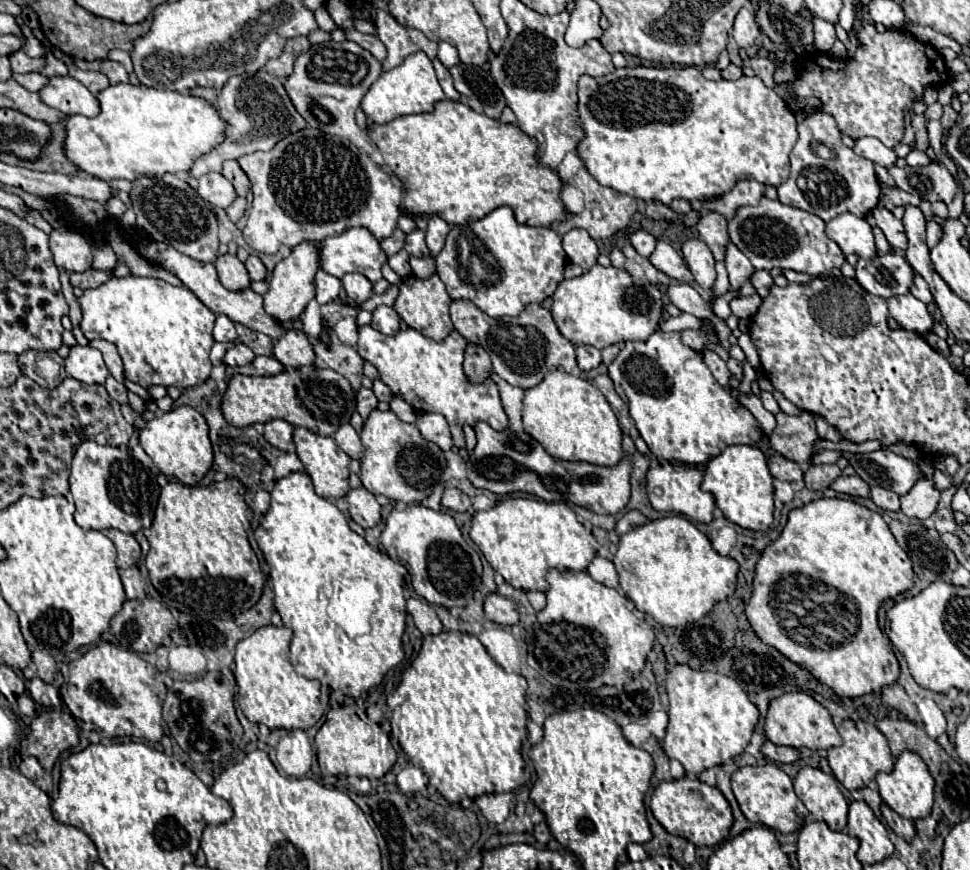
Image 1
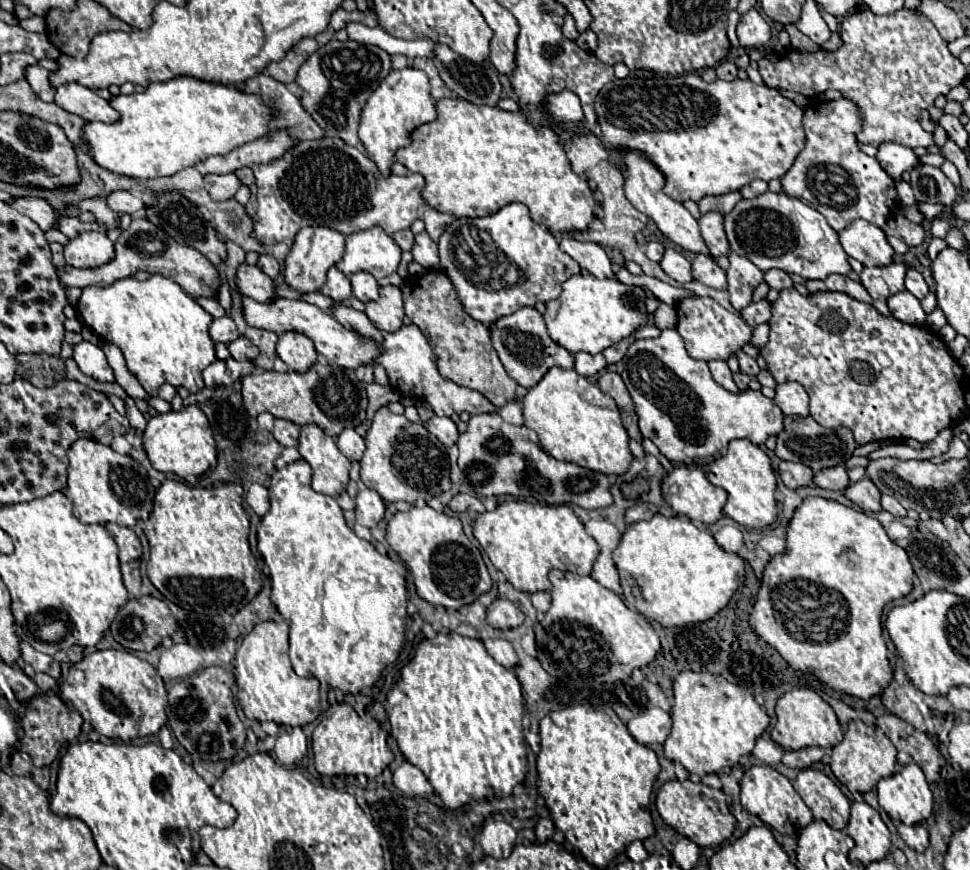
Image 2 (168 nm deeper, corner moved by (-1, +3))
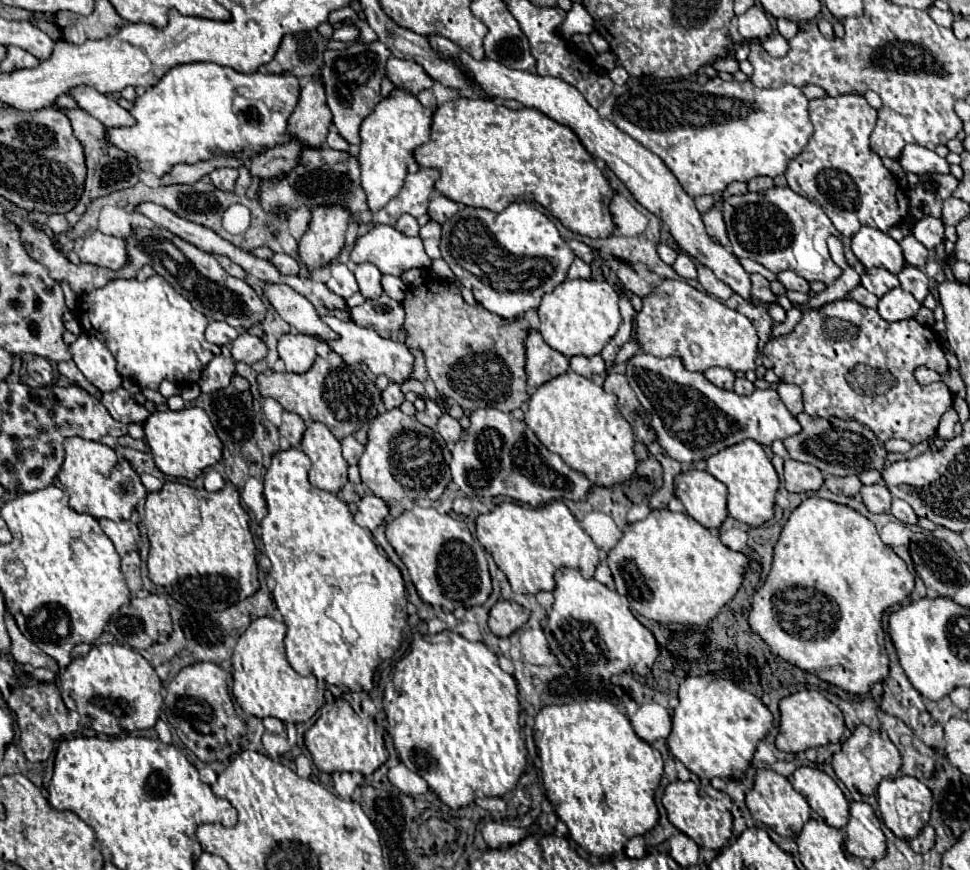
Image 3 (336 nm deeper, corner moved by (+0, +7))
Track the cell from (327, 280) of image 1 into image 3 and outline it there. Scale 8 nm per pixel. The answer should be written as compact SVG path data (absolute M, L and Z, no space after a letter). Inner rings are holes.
M332 261L330 263L330 269L332 269L332 277L330 281L326 283L330 291L334 291L336 295L348 299L352 297L354 293L358 293L358 283L356 283L356 277L354 273L350 271L348 265L344 263L338 263L338 261Z

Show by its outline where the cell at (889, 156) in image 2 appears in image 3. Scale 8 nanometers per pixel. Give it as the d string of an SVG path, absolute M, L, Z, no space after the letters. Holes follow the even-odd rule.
M906 145L898 163L904 167L904 171L914 173L914 175L950 173L948 161L938 157L934 151L922 147L922 145Z

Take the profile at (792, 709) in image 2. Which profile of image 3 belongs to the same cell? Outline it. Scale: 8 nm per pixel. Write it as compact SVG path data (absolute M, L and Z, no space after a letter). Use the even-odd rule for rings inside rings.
M798 691L780 701L780 731L776 737L776 747L784 753L800 753L820 745L838 743L844 733L844 715L818 691Z

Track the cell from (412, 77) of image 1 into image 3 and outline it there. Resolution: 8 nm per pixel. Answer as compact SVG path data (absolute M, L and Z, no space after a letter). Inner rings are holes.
M394 89L392 95L388 99L382 99L376 109L364 119L364 129L360 129L362 145L358 153L358 163L362 189L366 193L370 211L380 211L392 197L400 193L404 177L408 173L406 167L412 159L414 149L430 139L430 125L432 119L424 113L420 101L400 89Z

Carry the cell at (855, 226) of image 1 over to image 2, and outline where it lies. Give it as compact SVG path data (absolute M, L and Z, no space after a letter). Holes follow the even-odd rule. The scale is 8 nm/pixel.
M863 219L851 221L847 229L839 231L839 239L845 253L867 267L889 265L893 261L895 253L887 243L885 233L877 225L871 225L869 221Z

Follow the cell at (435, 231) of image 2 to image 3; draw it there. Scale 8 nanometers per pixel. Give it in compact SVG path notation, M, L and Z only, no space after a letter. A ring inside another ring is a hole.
M434 193L430 199L430 207L428 207L428 215L432 217L432 221L436 223L444 223L446 219L450 219L454 213L458 211L458 203L454 203L452 199Z

